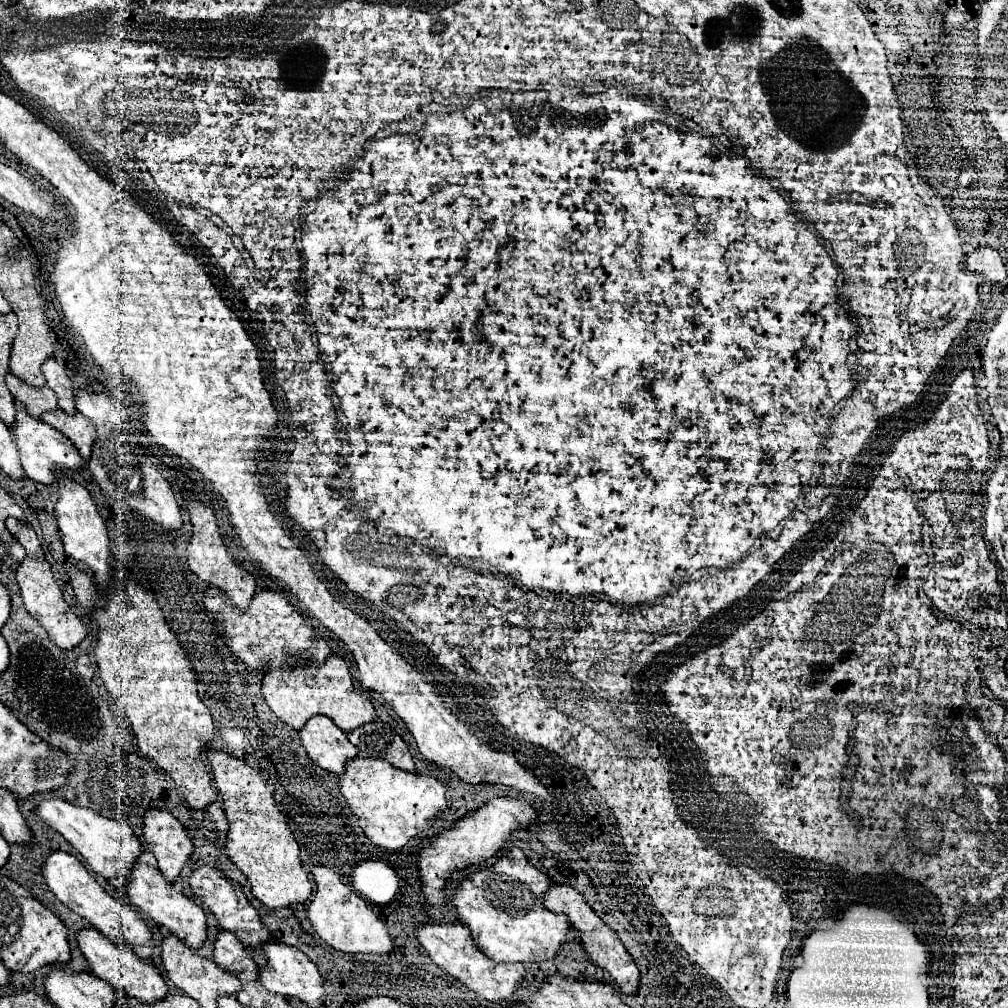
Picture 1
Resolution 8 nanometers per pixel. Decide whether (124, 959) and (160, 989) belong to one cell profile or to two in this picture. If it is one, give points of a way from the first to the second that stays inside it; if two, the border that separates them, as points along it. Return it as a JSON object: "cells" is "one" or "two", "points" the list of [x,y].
{"cells":"one","points":[[157,982]]}

